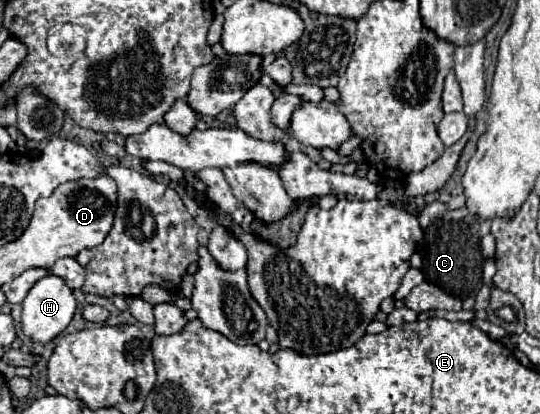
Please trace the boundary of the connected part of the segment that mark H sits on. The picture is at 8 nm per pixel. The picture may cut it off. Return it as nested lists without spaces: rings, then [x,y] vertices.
[[[48,274],[32,286],[32,290],[28,292],[28,296],[22,302],[22,332],[28,338],[32,338],[34,342],[46,344],[66,330],[74,312],[76,312],[76,298],[72,290],[66,286],[62,278]]]

